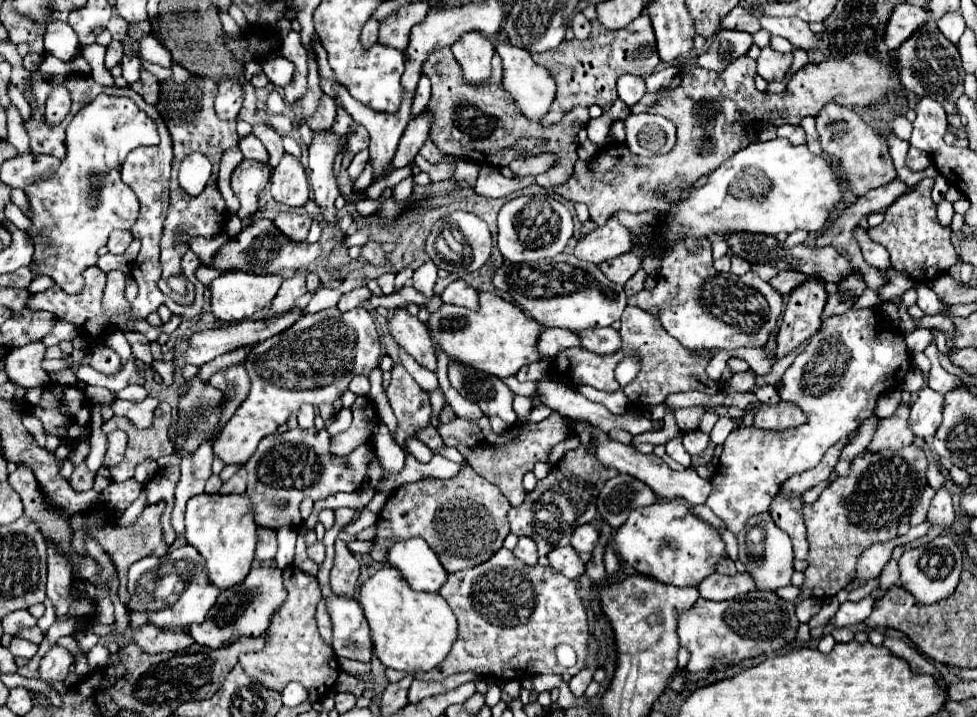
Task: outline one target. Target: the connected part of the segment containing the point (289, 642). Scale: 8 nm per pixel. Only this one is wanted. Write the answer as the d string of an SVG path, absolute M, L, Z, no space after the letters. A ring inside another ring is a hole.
M295 565L283 569L283 583L287 587L287 599L279 609L287 609L287 615L283 611L275 611L269 625L267 647L259 653L243 653L239 657L239 665L251 679L263 683L263 687L271 691L283 691L287 683L297 681L309 691L311 701L319 701L336 683L332 684L331 671L339 669L331 645L323 641L315 623L315 609L321 601L321 589L315 577L307 575Z

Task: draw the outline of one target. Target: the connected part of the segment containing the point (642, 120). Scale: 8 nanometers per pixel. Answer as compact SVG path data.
M631 115L625 119L625 133L627 149L643 157L669 153L675 145L675 125L661 115Z

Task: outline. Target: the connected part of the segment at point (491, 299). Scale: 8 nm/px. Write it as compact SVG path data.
M479 293L479 311L467 311L465 307L441 305L429 315L427 331L433 341L435 353L445 353L449 359L459 361L471 369L495 375L499 379L515 375L523 365L539 359L537 337L541 325L527 317L519 307L507 303L495 293Z

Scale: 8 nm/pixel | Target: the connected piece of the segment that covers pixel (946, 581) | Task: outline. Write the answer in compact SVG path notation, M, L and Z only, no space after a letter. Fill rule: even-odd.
M917 547L917 549L907 549L899 563L899 581L901 585L921 603L921 605L933 605L939 603L941 599L947 599L957 583L959 583L959 573L961 573L961 557L957 557L957 563L953 565L953 569L949 571L947 577L943 579L931 579L921 567L919 567L919 559L933 547Z

